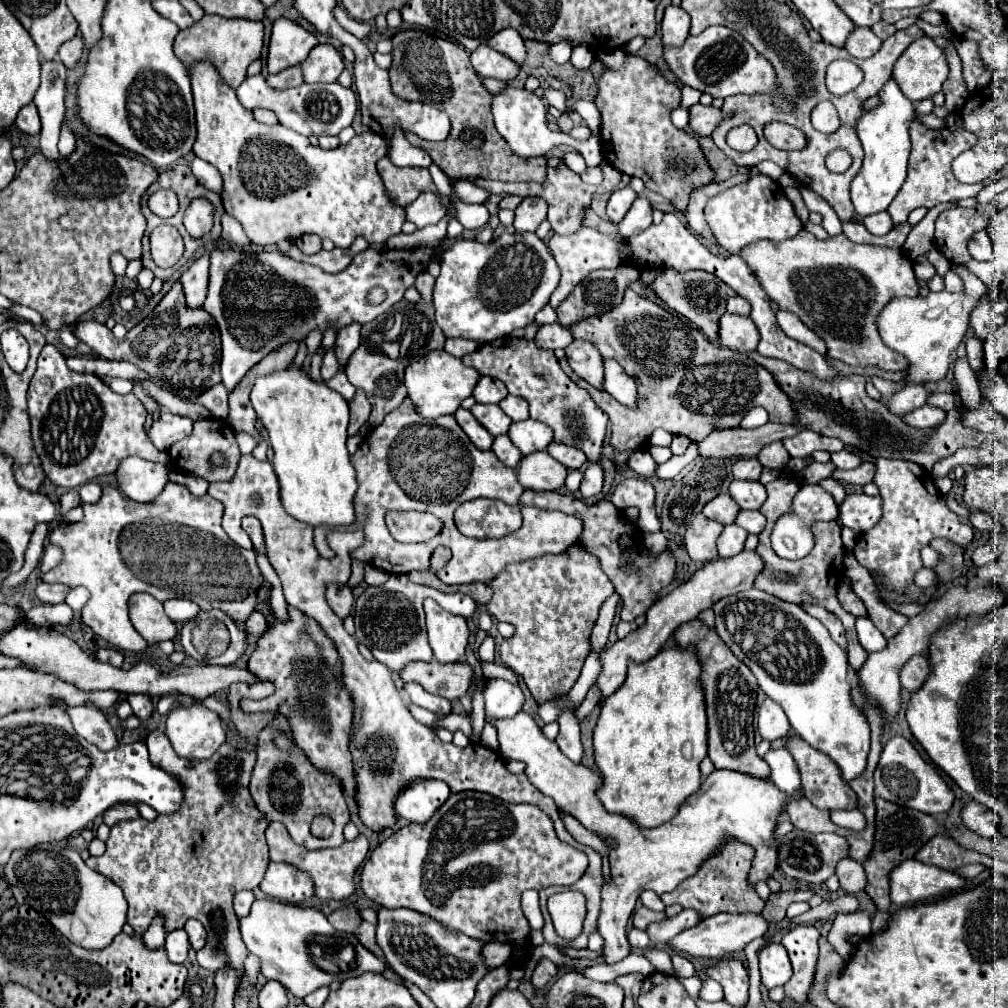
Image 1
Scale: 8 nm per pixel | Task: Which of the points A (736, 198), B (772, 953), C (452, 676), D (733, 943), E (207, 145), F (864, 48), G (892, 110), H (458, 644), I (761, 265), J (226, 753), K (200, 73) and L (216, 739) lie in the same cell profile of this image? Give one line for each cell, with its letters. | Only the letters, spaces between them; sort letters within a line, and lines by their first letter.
A
B
C
D
E K
F
G
H
I
J
L

